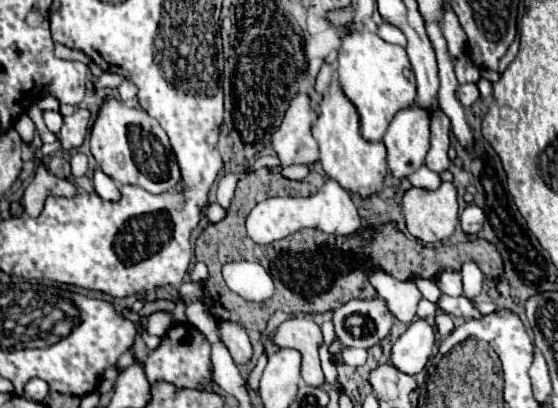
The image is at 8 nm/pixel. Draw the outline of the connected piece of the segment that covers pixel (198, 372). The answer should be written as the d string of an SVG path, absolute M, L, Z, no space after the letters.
M189 325L189 335L183 335L183 327L173 327L163 339L161 345L149 353L147 361L143 363L143 369L147 373L147 379L151 383L165 379L175 383L177 387L191 387L191 389L201 389L201 383L211 379L211 345L209 341Z

